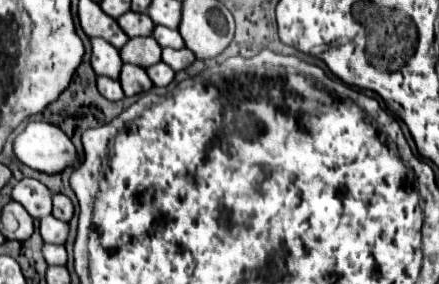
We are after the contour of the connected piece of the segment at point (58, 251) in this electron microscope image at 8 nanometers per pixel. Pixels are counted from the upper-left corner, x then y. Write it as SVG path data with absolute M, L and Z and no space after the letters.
M43 244L43 256L49 266L65 266L67 264L67 252L65 246L55 244Z

